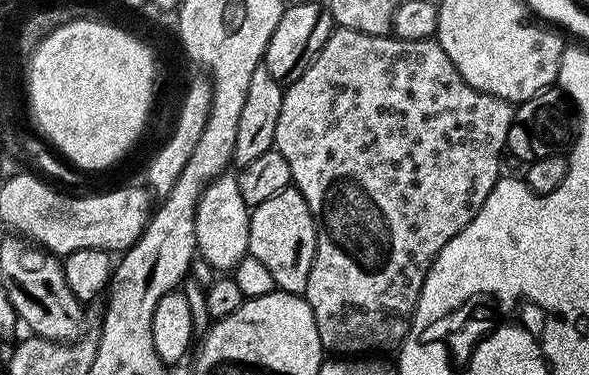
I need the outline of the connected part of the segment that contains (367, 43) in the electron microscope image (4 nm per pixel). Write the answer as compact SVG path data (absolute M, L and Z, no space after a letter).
M339 27L333 28L332 34L328 37L328 42L320 49L320 54L309 63L308 68L291 82L284 89L284 102L282 103L282 111L278 115L278 127L276 128L275 150L280 152L286 163L289 164L289 175L291 184L304 196L306 203L310 207L310 211L316 220L316 228L318 230L318 243L316 244L316 258L310 267L310 279L306 283L303 296L310 303L310 307L316 316L316 326L318 327L318 335L323 343L325 350L334 352L336 355L384 355L387 349L392 351L399 350L404 344L404 337L408 334L408 328L412 325L412 317L416 313L416 304L420 298L420 292L424 286L426 275L430 271L430 267L434 263L434 259L442 251L442 247L446 247L446 243L450 239L454 239L454 235L458 235L458 231L462 231L474 219L474 215L478 215L480 205L486 203L486 199L490 195L490 191L496 186L497 181L502 176L500 170L500 149L502 150L508 144L508 128L512 122L514 105L511 101L504 101L501 97L495 97L489 93L480 93L474 87L470 87L462 79L462 75L454 67L454 63L450 59L450 55L446 55L444 48L440 46L440 42L435 39L427 41L403 41L401 37L395 35L385 35L383 37L375 37L369 33L359 33L358 31L350 31Z

